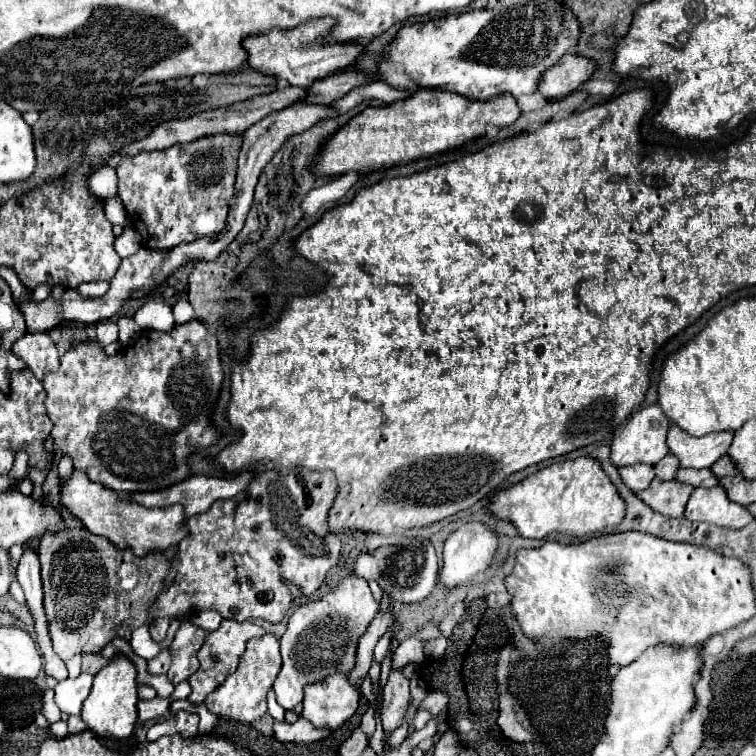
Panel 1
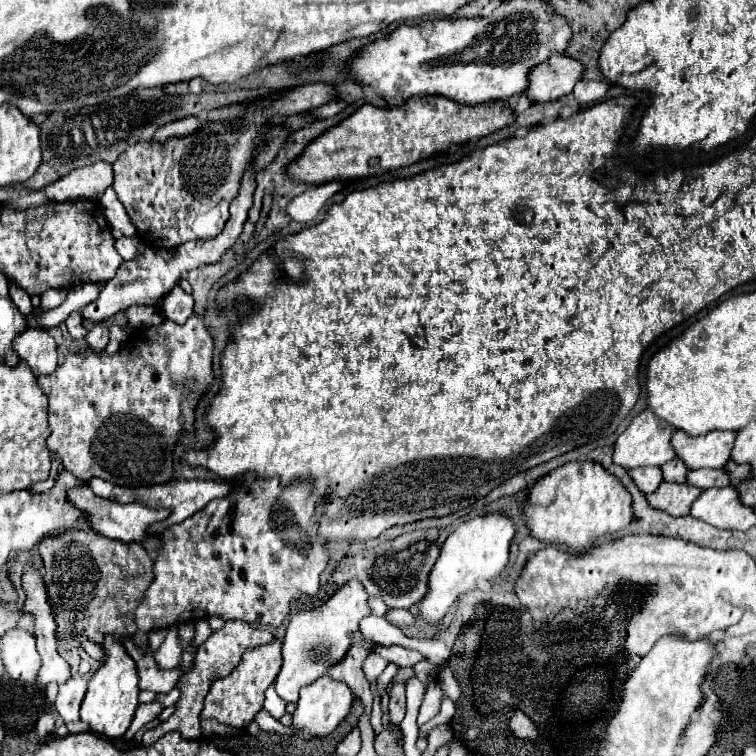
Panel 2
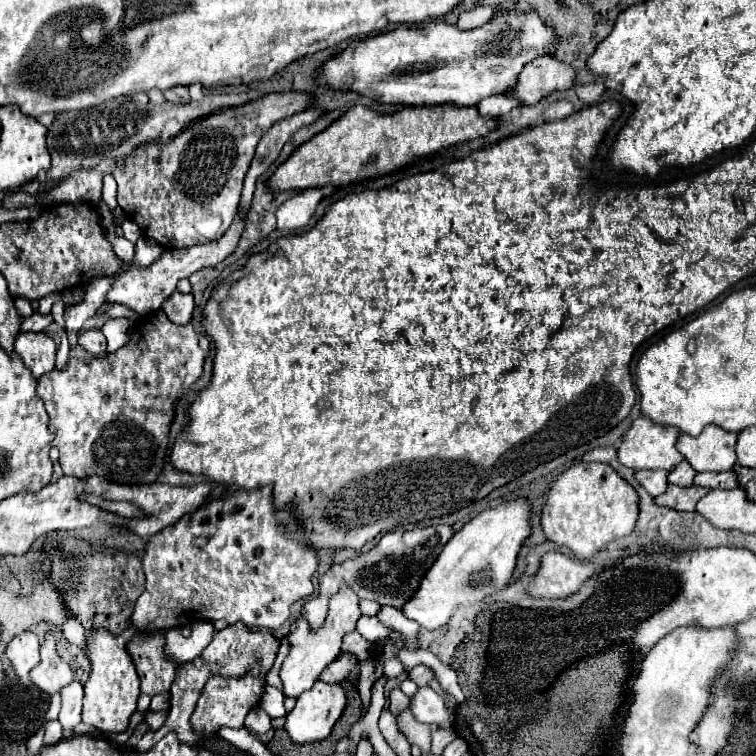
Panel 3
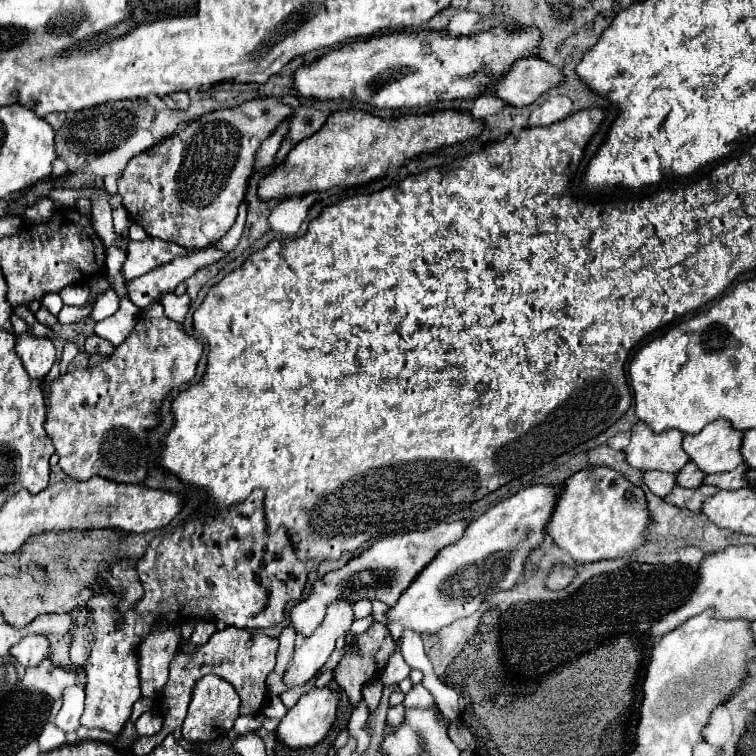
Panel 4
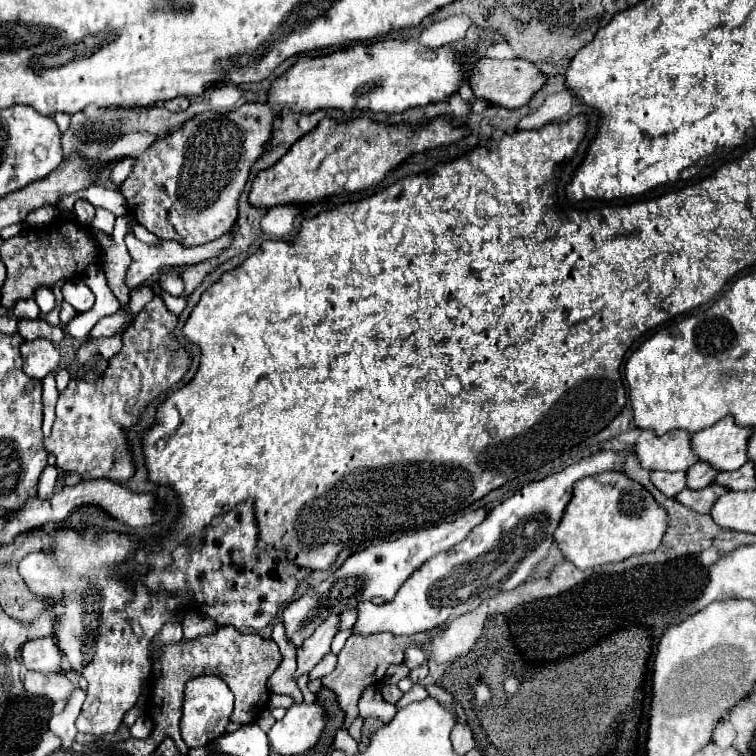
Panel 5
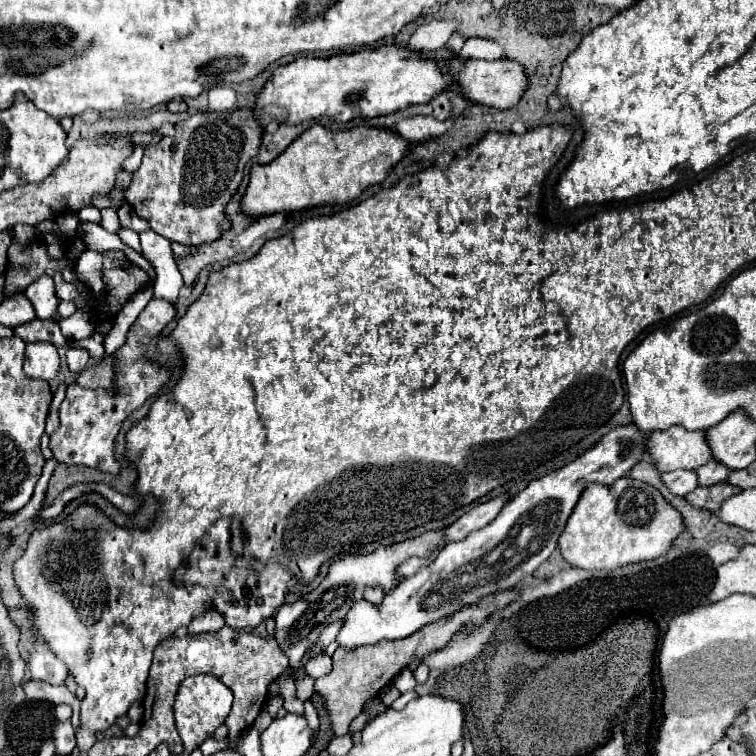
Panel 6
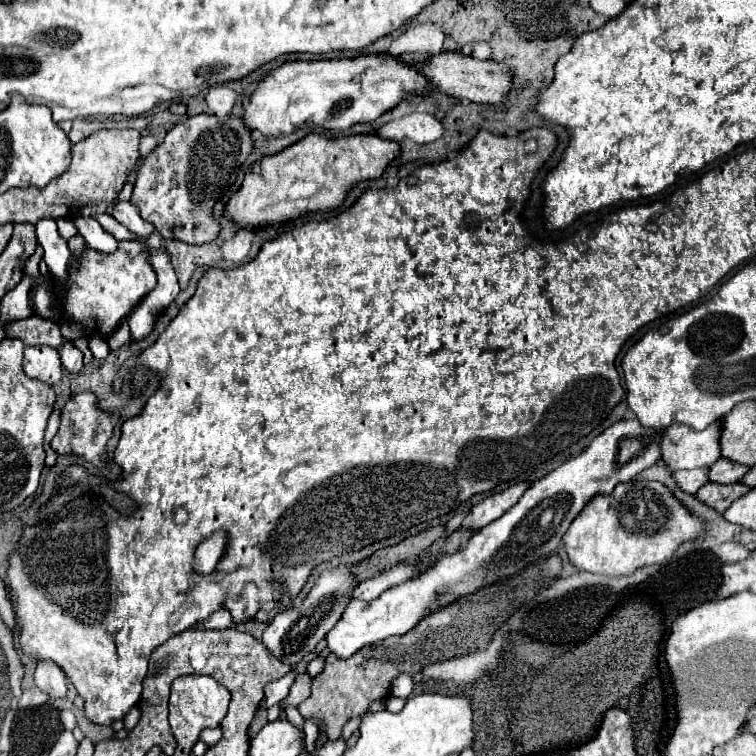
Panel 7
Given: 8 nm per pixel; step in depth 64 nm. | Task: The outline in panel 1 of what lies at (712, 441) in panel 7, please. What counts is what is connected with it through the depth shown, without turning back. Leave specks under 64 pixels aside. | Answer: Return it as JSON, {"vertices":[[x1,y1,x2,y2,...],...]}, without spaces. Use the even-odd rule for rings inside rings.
{"vertices":[[648,406,642,408,638,412,634,412,630,416,630,420,624,424,622,432,616,434,616,438,612,440,612,452,610,452,610,460,614,466,632,466,632,464,658,464,664,456,670,454,668,444,666,444,666,432,670,430,670,422,666,420,666,416,660,412,660,408,656,406]]}

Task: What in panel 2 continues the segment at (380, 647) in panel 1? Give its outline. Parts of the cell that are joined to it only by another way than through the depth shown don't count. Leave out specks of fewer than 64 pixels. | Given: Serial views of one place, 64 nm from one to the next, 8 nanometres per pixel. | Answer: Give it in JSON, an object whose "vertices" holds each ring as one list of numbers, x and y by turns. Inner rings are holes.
{"vertices":[[374,651,370,653,363,664,363,672,369,685,381,675,387,664,388,662]]}

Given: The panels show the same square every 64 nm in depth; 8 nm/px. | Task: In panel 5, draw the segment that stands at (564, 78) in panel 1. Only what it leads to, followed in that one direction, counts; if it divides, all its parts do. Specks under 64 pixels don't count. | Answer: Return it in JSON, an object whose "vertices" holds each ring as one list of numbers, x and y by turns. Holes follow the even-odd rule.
{"vertices":[[480,58,474,62,474,72,470,72,470,88,474,92,474,98,486,100,492,106,502,106,502,108,520,108,528,104,528,100,540,90,544,84,540,70,528,62,528,60,488,60]]}

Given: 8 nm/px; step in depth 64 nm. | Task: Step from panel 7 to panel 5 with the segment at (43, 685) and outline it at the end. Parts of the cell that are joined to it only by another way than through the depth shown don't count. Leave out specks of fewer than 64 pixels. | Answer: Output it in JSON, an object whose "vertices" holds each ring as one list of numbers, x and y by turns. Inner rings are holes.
{"vertices":[[34,638,28,640,22,650,22,662,26,670,36,670,36,672,56,672,62,674,62,654,56,648,54,638]]}

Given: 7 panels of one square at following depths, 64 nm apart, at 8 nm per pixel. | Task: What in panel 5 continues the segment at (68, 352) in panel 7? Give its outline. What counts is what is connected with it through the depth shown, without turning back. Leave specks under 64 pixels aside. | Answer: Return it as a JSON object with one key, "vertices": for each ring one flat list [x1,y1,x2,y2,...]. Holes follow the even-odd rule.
{"vertices":[[140,286,136,290,132,290,132,318,144,308,146,302,150,302,154,298,154,290,150,286],[114,334,110,338,94,338,90,342,84,342,76,354,74,362,76,364,86,364,92,356,101,355,104,359,109,360,112,354,116,354,122,348,122,334]]}

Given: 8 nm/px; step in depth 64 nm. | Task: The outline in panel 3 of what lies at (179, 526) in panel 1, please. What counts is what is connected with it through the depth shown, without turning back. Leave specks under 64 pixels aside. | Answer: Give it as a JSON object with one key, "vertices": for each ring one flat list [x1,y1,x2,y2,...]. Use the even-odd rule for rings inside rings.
{"vertices":[[82,496,84,500,88,500,90,504,96,504,100,506,102,510,108,510,108,512,114,512,122,518,130,518,130,516,142,516,142,512,130,504,130,502,110,502,110,500,102,500,102,498,96,498,96,496]]}

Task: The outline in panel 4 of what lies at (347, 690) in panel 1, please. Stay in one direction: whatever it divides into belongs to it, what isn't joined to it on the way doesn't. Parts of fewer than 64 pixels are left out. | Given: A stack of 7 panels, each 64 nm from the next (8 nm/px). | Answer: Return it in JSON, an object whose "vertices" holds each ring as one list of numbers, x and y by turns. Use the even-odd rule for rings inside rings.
{"vertices":[[314,688,304,694,298,704,288,710,276,728,276,738,282,746,300,750,316,746,330,730,336,718,338,694,328,688]]}

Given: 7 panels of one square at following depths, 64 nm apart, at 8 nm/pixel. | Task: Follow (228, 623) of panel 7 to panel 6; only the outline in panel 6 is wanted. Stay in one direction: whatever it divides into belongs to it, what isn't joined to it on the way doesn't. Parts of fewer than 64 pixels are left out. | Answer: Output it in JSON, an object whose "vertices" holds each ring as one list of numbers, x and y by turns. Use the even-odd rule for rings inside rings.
{"vertices":[[208,610,206,614,196,616,190,622,188,628,186,628,186,632,188,634,200,634,200,632,210,632,210,630,220,630,222,626,226,626,224,616,220,616,216,610]]}

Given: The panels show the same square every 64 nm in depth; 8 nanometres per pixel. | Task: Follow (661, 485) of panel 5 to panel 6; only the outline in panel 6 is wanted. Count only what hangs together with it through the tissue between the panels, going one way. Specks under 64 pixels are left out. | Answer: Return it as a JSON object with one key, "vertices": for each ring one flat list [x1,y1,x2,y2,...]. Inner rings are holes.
{"vertices":[[674,470,662,474,662,480,668,484,672,494,686,496,698,486,698,476,694,476,694,470]]}

